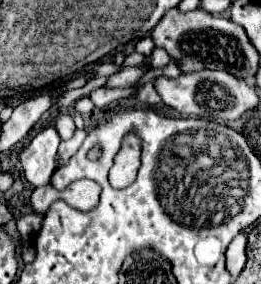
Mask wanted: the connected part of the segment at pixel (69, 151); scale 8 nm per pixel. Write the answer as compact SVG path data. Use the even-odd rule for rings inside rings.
M77 128L75 134L73 134L73 138L69 138L67 142L61 142L61 146L59 146L59 154L57 154L57 166L65 164L65 162L79 150L79 146L81 146L83 140L85 140L85 136L87 136L85 130Z

